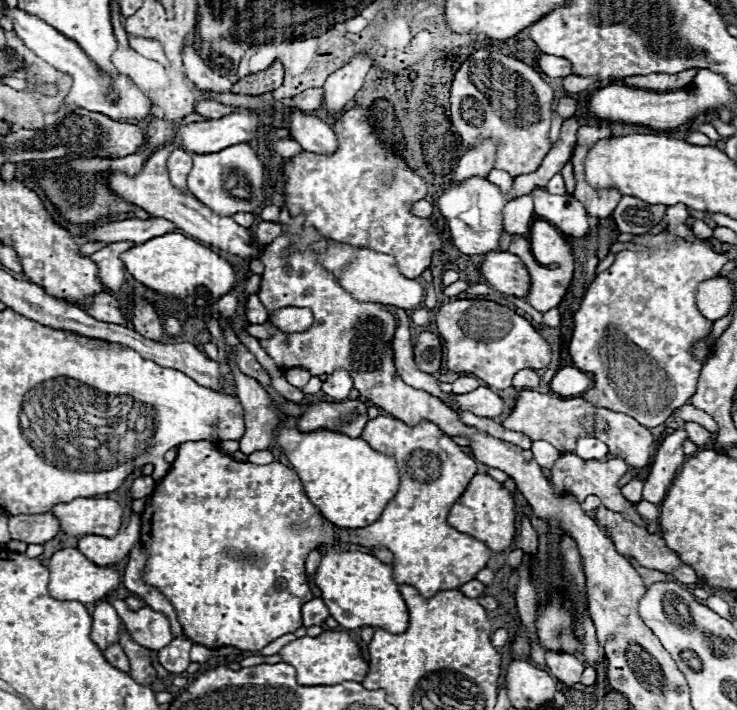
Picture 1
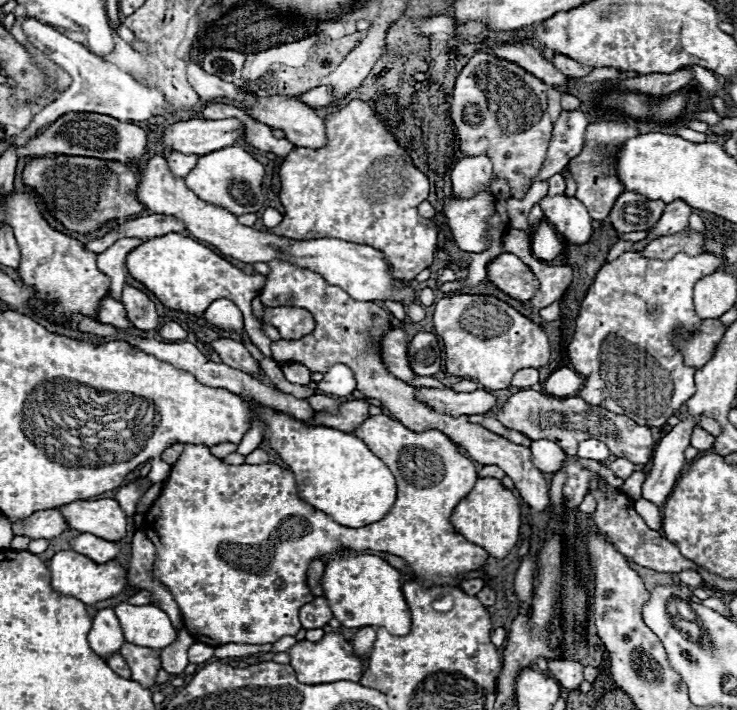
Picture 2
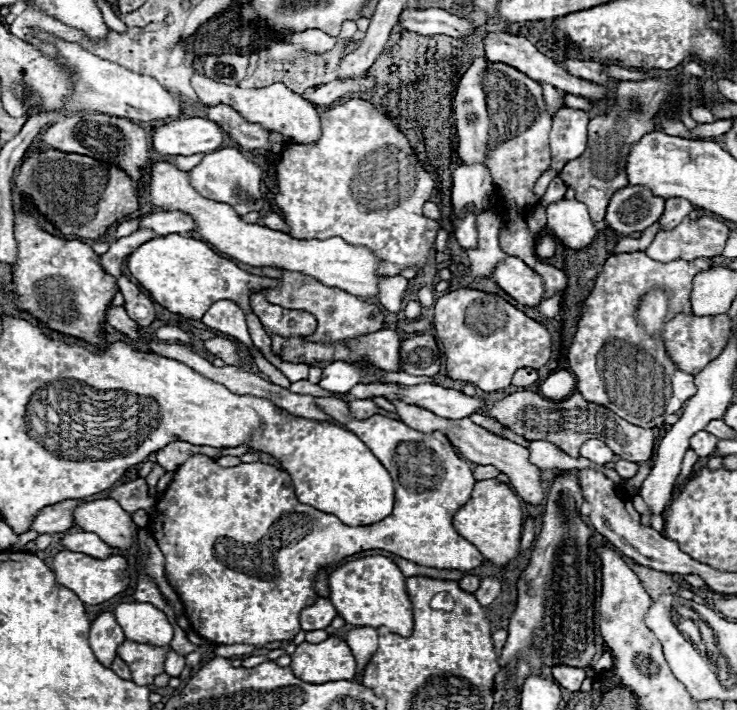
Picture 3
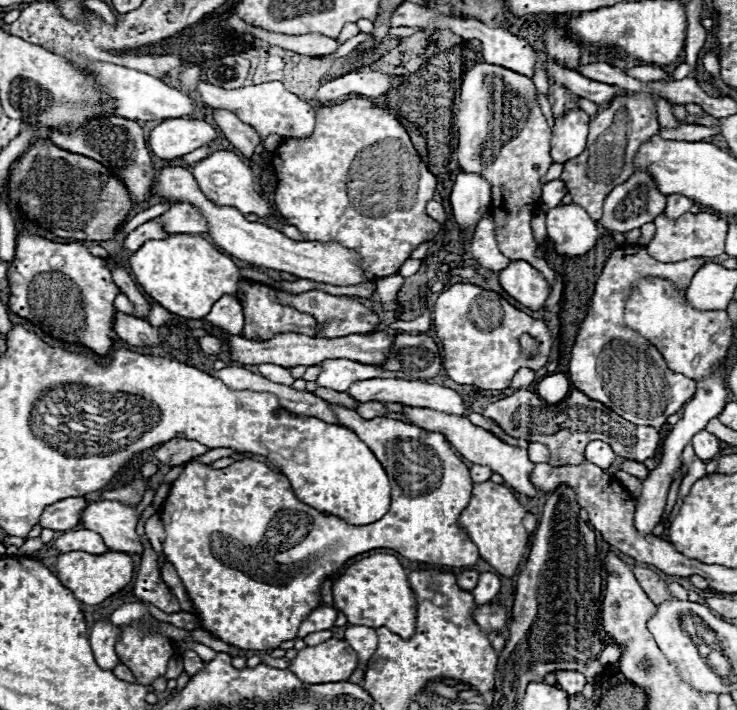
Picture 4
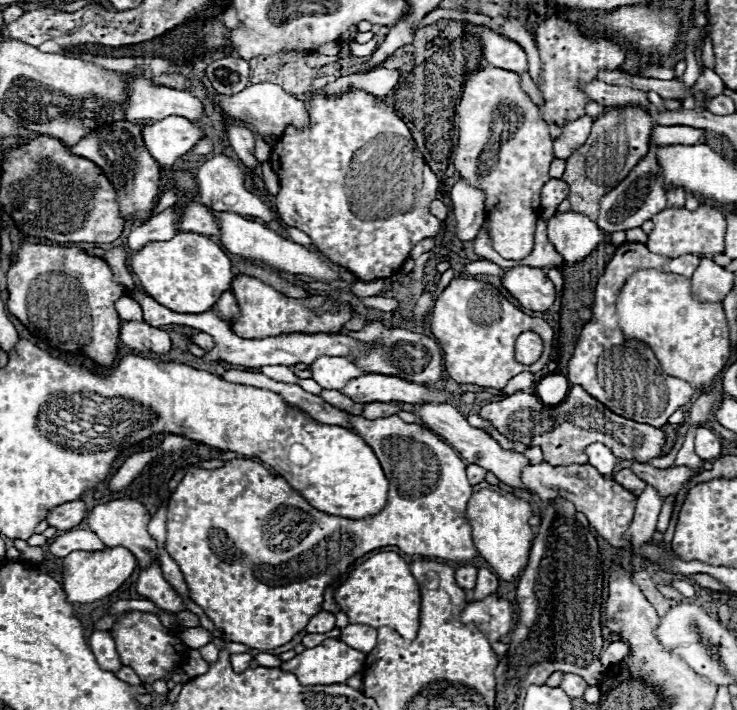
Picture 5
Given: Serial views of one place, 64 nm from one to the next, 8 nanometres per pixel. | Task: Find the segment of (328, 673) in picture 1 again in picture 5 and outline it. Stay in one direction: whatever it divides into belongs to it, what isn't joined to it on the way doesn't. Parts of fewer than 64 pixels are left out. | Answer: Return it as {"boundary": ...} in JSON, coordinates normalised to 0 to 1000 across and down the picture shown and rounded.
{"boundary":[[[445,899],[426,913],[415,913],[380,941],[404,952],[410,966],[461,963],[494,938],[494,921],[456,899]]]}

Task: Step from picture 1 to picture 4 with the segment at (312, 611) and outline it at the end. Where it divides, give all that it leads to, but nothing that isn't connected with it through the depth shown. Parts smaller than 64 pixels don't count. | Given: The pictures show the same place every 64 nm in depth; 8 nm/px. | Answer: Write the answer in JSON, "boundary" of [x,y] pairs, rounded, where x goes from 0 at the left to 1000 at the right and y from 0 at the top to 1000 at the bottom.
{"boundary":[[[434,851],[426,862],[421,862],[421,865],[410,873],[404,896],[407,896],[407,899],[412,899],[412,896],[418,896],[418,893],[423,893],[423,890],[450,885],[450,882],[453,882],[456,868],[459,868],[459,859],[456,859],[456,856],[442,854],[442,851]]]}

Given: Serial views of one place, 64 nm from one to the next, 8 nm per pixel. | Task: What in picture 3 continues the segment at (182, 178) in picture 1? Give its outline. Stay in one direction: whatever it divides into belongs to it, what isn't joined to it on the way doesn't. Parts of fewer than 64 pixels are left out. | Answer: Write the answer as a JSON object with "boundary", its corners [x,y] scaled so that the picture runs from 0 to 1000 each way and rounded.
{"boundary":[[[261,217],[261,220],[239,220],[236,223],[236,234],[247,242],[258,242],[271,225],[274,225],[277,217]]]}

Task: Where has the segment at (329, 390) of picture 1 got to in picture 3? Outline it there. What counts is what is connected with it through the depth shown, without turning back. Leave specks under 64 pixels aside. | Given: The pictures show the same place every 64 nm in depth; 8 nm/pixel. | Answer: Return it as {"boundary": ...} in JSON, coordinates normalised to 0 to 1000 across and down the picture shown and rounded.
{"boundary":[[[456,507],[437,521],[437,535],[431,538],[431,544],[453,555],[472,555],[475,546],[480,546],[480,541],[488,538],[488,532],[491,527],[486,518],[475,515],[472,510]]]}

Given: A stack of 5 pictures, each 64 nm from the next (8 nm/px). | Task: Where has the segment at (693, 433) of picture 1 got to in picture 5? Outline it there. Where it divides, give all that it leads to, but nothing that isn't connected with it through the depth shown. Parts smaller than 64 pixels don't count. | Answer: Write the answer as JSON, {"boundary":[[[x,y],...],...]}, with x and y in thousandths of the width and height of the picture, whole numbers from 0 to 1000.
{"boundary":[[[961,603],[944,606],[942,625],[944,625],[944,639],[953,648],[972,648],[977,642],[977,617]]]}

